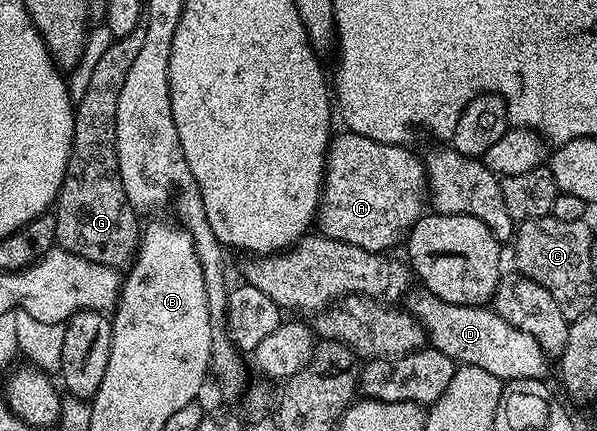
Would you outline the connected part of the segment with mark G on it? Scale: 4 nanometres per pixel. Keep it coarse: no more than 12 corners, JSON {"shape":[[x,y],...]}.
{"shape":[[145,25],[114,38],[77,99],[55,243],[122,268],[139,215],[114,121]]}

